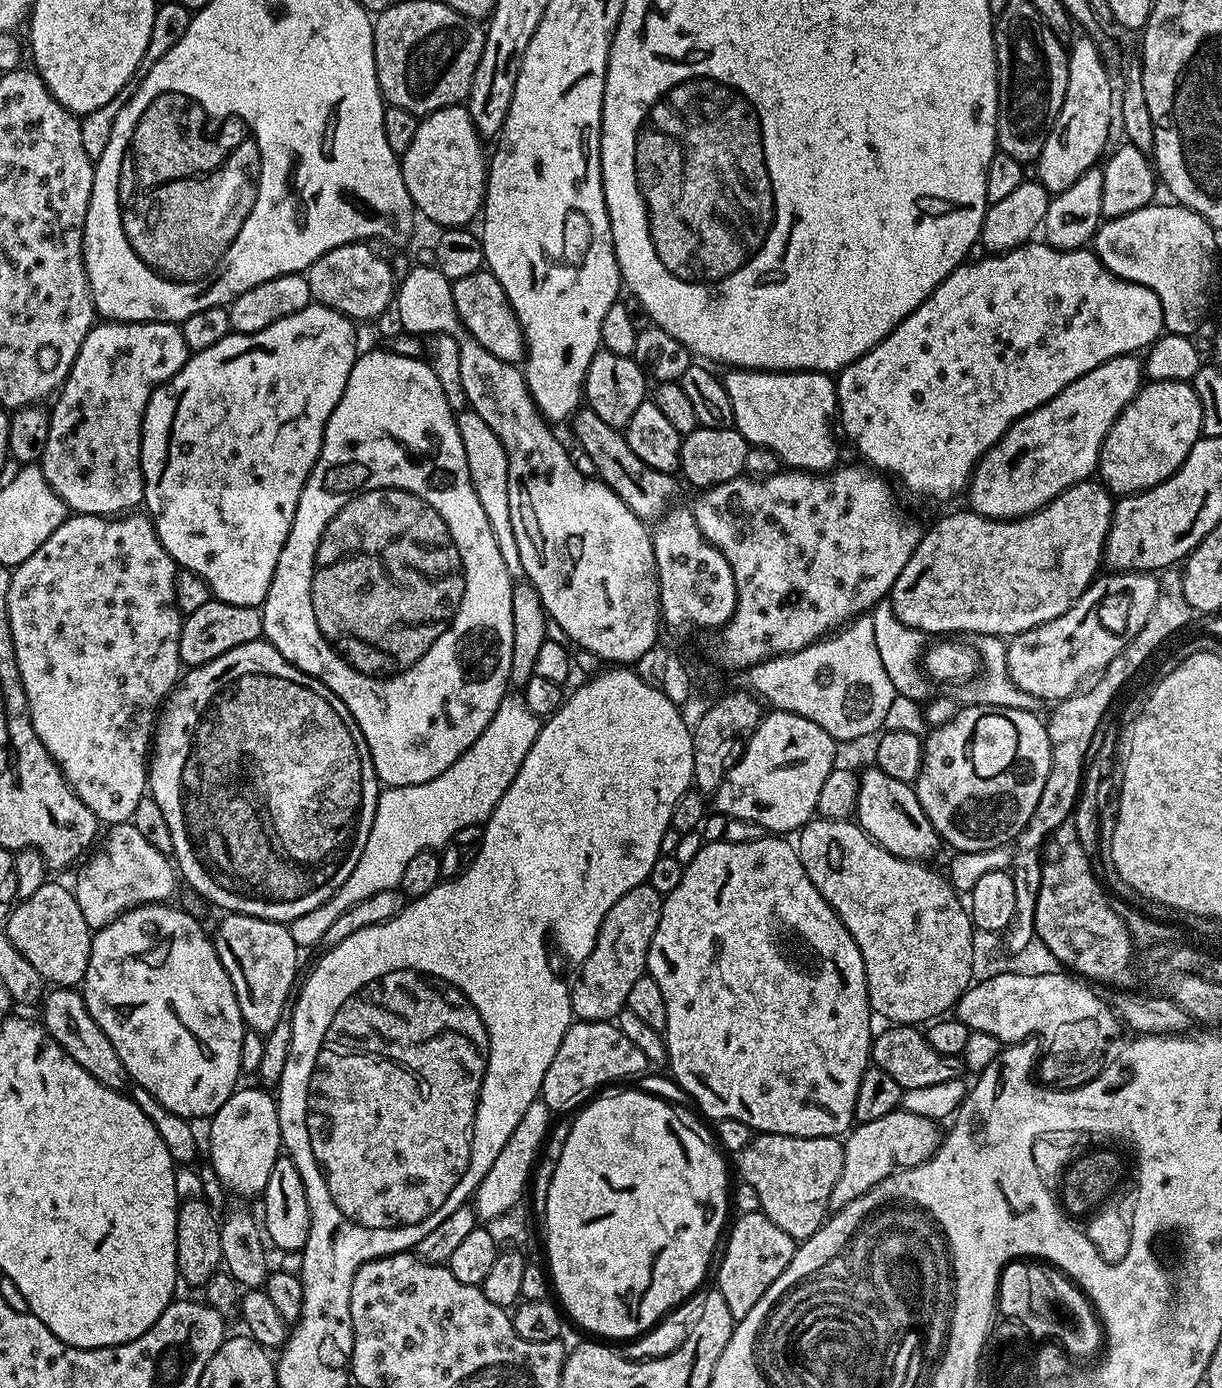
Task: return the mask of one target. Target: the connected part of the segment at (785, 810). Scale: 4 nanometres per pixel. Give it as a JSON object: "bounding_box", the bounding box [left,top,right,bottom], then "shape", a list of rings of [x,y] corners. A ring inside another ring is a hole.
{"bounding_box":[714,711,838,834],"shape":[[[769,711],[714,794],[717,810],[724,818],[758,822],[772,834],[795,833],[817,815],[818,794],[838,764],[836,748],[837,741],[810,718]]]}

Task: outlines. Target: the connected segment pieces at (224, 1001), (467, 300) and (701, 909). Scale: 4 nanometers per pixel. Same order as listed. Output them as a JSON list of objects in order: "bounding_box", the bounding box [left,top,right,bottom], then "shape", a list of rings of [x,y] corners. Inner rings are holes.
[{"bounding_box":[82,903,246,1118],"shape":[[[167,903],[142,904],[138,908],[131,908],[123,912],[114,922],[110,922],[105,928],[99,929],[93,935],[92,949],[90,950],[90,966],[86,966],[82,995],[86,1002],[86,1010],[90,1010],[90,1018],[102,1026],[102,1034],[110,1038],[114,1050],[118,1050],[118,1058],[122,1058],[122,1066],[126,1066],[128,1079],[132,1084],[145,1088],[166,1110],[170,1110],[179,1116],[195,1118],[205,1116],[211,1118],[220,1106],[238,1088],[236,1079],[242,1076],[240,1071],[240,1055],[242,1054],[242,1038],[246,1031],[246,1025],[242,1018],[242,1010],[238,1006],[238,998],[234,994],[234,986],[222,966],[222,962],[216,953],[216,945],[213,937],[204,933],[204,928],[188,912],[180,908],[168,908]]]},{"bounding_box":[452,270,526,365],"shape":[[[481,270],[466,278],[455,281],[452,285],[454,304],[466,330],[482,346],[494,354],[495,358],[519,365],[526,355],[524,346],[524,331],[520,329],[518,318],[494,274]]]},{"bounding_box":[647,835,874,1138],"shape":[[[765,835],[758,842],[732,844],[717,838],[713,844],[700,848],[692,861],[684,868],[680,881],[664,896],[664,905],[658,918],[658,930],[648,951],[647,975],[658,982],[662,998],[666,1002],[666,1026],[663,1030],[664,1045],[668,1048],[667,1067],[672,1067],[672,1076],[692,1095],[692,1100],[712,1119],[741,1120],[757,1133],[773,1132],[787,1136],[814,1138],[815,1136],[843,1137],[853,1127],[854,1098],[858,1098],[858,1082],[870,1067],[874,1039],[874,1013],[868,1007],[868,983],[864,973],[862,954],[846,926],[838,918],[822,894],[810,882],[800,861],[800,853],[787,844],[787,839]]]}]

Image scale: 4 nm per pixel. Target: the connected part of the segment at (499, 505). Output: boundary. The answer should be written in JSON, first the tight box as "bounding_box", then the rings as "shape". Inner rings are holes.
{"bounding_box":[456,410,524,578],"shape":[[[465,410],[456,416],[458,434],[462,438],[462,450],[466,450],[466,466],[470,470],[470,482],[474,486],[474,494],[478,494],[478,502],[482,502],[482,511],[490,522],[490,530],[494,530],[494,542],[498,542],[498,550],[502,553],[502,562],[506,562],[506,570],[510,570],[513,578],[524,576],[522,558],[518,556],[518,541],[514,538],[514,525],[510,522],[510,486],[508,485],[508,459],[502,442],[498,442],[498,434],[478,418],[478,414]]]}

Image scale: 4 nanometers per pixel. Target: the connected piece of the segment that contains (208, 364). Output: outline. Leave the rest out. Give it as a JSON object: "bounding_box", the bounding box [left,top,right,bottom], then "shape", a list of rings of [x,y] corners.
{"bounding_box":[140,302,357,608],"shape":[[[313,302],[298,310],[298,314],[290,314],[266,326],[266,330],[232,332],[222,338],[222,342],[214,342],[214,346],[189,355],[178,374],[153,390],[144,411],[144,428],[140,432],[140,465],[144,475],[143,507],[156,528],[162,546],[166,546],[166,554],[170,554],[173,562],[183,571],[198,574],[198,578],[206,582],[215,599],[234,606],[260,608],[263,605],[274,578],[274,570],[278,566],[278,557],[282,554],[282,546],[286,546],[286,538],[292,529],[294,514],[298,510],[298,498],[312,473],[312,467],[320,457],[326,422],[346,390],[350,370],[356,361],[356,328],[357,325],[341,312]]]}

